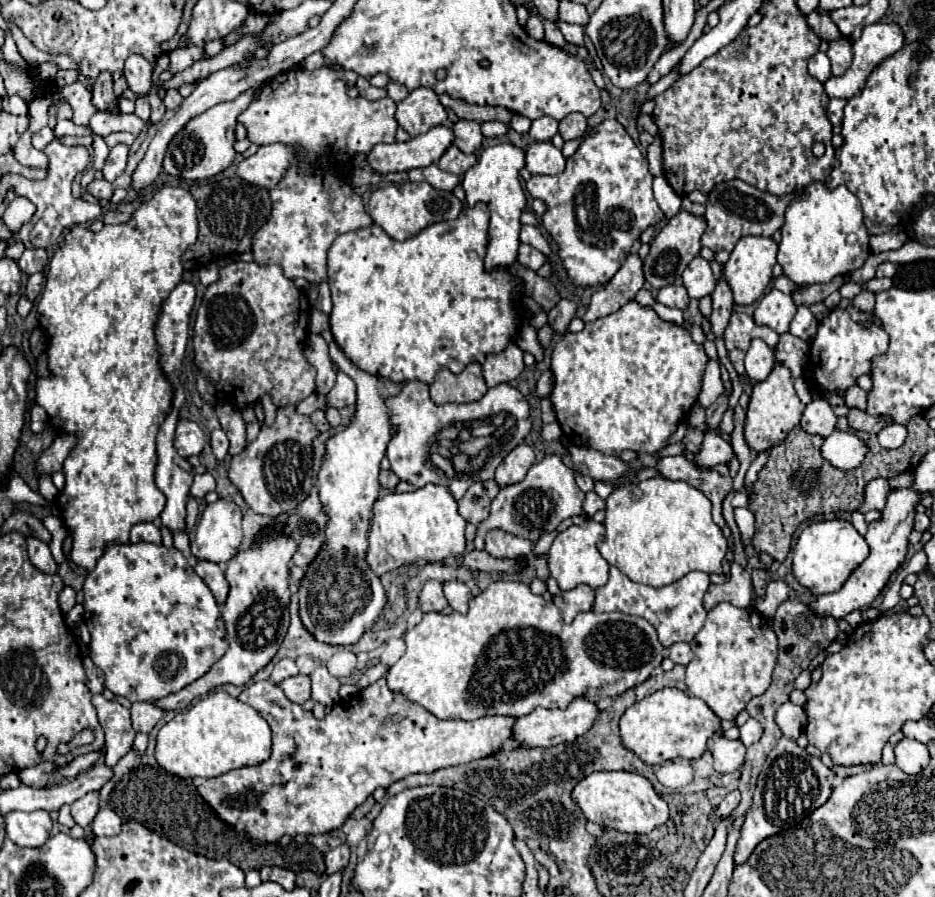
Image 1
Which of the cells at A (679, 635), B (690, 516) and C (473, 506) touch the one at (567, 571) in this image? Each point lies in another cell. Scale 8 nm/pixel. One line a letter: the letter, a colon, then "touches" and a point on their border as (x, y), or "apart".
A: touches (607, 578)
B: touches (601, 542)
C: apart

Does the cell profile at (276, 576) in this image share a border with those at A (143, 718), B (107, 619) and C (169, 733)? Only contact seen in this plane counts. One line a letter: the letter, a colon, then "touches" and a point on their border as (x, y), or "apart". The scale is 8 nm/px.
A: touches (159, 706)
B: touches (211, 666)
C: touches (208, 693)

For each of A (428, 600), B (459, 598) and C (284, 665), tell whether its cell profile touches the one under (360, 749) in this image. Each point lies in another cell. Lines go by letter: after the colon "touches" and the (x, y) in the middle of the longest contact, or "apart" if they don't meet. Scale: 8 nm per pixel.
A: apart
B: apart
C: touches (273, 682)

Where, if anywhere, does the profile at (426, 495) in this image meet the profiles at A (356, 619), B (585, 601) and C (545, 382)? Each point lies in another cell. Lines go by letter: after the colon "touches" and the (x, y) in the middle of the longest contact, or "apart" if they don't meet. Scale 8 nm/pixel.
A: touches (368, 539)
B: apart
C: apart

